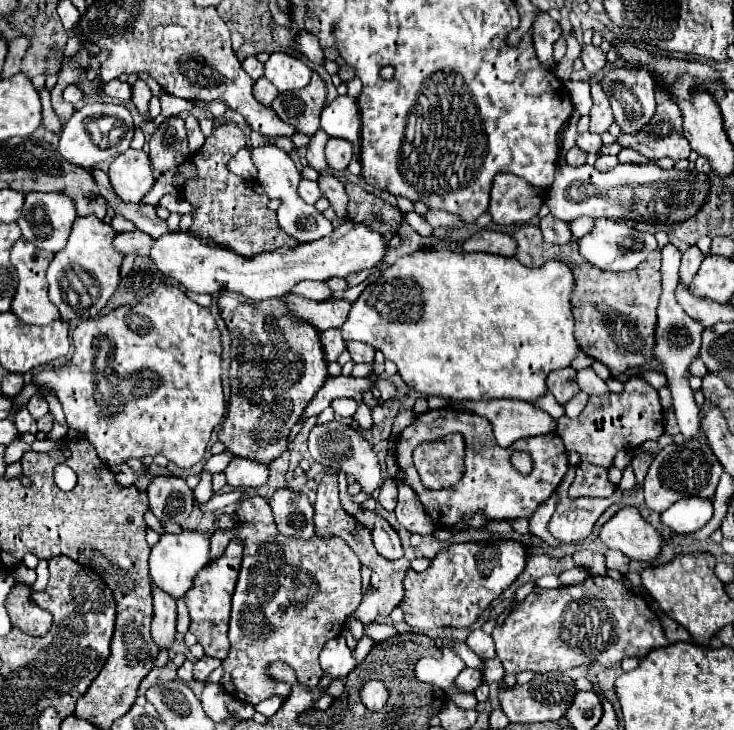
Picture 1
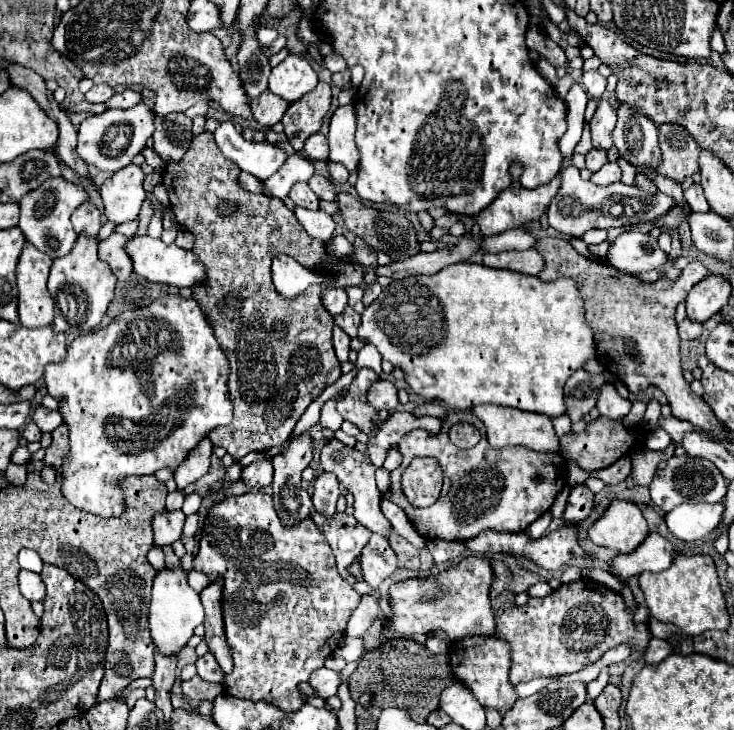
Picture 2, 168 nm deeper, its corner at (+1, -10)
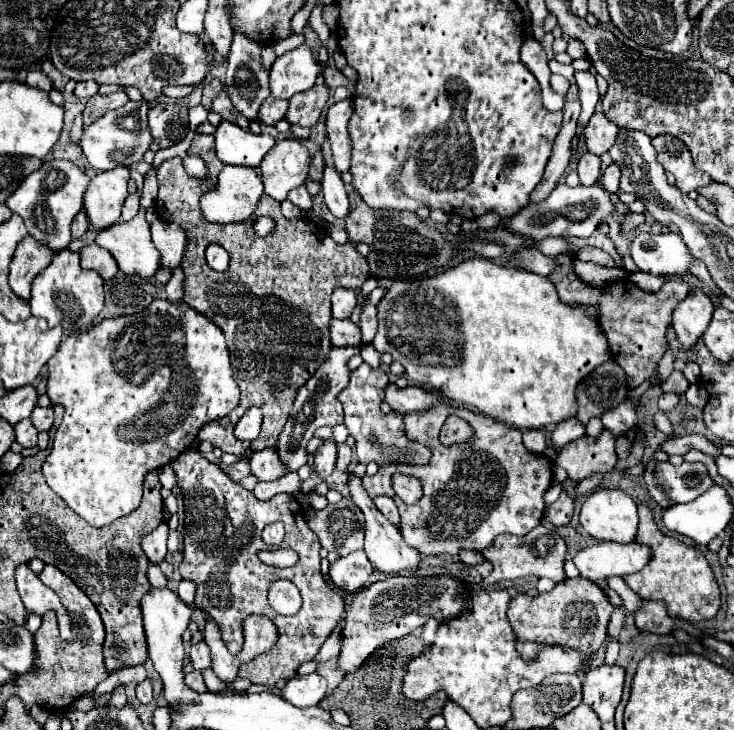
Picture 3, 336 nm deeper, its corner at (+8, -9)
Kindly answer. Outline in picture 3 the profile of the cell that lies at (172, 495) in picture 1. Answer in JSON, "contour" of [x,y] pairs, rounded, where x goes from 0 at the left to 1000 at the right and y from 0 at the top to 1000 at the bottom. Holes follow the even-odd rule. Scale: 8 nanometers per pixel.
{"contour":[[[221,716],[207,730],[196,733],[193,752],[196,752],[199,763],[204,766],[204,771],[218,774],[223,768],[223,763],[226,763],[226,738],[229,738],[229,719],[226,716]]]}

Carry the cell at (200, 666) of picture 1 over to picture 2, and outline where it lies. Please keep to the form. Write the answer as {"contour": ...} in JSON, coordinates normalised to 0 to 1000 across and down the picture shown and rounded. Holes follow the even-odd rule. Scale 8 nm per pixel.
{"contour":[[[282,893],[277,901],[268,901],[266,912],[268,912],[268,923],[277,932],[282,932],[282,934],[301,934],[304,932],[304,918],[287,893]]]}

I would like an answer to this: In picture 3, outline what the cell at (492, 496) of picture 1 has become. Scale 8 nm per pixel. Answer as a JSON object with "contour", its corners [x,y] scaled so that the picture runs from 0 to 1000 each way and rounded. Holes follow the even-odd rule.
{"contour":[[[594,555],[591,560],[586,560],[580,566],[556,566],[556,568],[550,568],[550,579],[553,579],[553,596],[559,601],[567,601],[567,604],[572,604],[589,615],[586,634],[583,637],[529,637],[529,640],[520,640],[520,642],[515,642],[515,648],[510,653],[501,653],[501,651],[493,653],[493,667],[499,670],[499,675],[507,684],[515,678],[523,678],[523,675],[529,681],[540,681],[540,675],[534,670],[534,651],[550,648],[550,651],[564,651],[567,656],[572,656],[572,662],[575,662],[575,684],[572,686],[553,692],[542,681],[537,684],[542,692],[542,700],[545,700],[542,725],[559,749],[564,749],[575,760],[619,763],[632,752],[659,755],[684,730],[714,733],[714,730],[725,727],[730,719],[736,719],[738,700],[744,695],[738,678],[752,662],[752,632],[744,623],[722,621],[711,610],[708,588],[703,588],[698,582],[687,582],[676,574],[659,571],[657,566],[646,566],[646,563],[638,563],[632,558],[610,558],[610,555]],[[613,568],[624,568],[632,577],[638,577],[646,596],[632,607],[619,607],[613,612],[605,612],[597,604],[597,593]]]}

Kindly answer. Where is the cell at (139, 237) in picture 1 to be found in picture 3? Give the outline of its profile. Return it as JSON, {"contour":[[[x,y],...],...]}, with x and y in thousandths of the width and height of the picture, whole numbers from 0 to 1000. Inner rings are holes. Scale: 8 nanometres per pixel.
{"contour":[[[131,333],[125,336],[117,336],[109,341],[109,363],[114,368],[123,368],[123,371],[131,371],[136,374],[136,379],[144,385],[144,382],[153,382],[158,374],[161,374],[161,363],[155,358],[155,352],[134,338]]]}

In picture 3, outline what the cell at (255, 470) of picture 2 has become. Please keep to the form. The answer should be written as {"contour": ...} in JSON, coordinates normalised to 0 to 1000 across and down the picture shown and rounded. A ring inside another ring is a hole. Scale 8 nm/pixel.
{"contour":[[[360,615],[354,621],[346,621],[341,626],[341,637],[343,637],[343,651],[349,651],[354,659],[373,659],[395,648],[392,642],[387,642],[387,634],[381,632],[376,615]]]}

